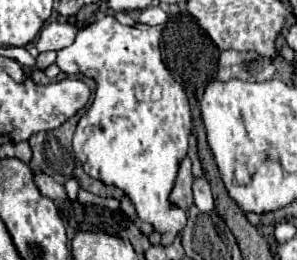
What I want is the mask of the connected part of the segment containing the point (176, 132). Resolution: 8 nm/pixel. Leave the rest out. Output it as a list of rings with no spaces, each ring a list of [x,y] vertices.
[[[104,16],[76,34],[74,44],[58,50],[56,64],[64,74],[82,74],[94,78],[98,90],[94,94],[92,106],[80,118],[74,132],[74,152],[80,158],[84,172],[90,178],[104,182],[106,186],[116,186],[126,192],[126,196],[136,206],[138,216],[144,222],[154,224],[162,234],[162,244],[170,244],[178,232],[186,226],[186,212],[180,208],[170,208],[168,194],[176,180],[180,160],[188,150],[188,136],[192,132],[192,114],[186,90],[170,76],[160,54],[162,26],[150,26],[138,30],[134,26],[122,26],[114,16]]]

